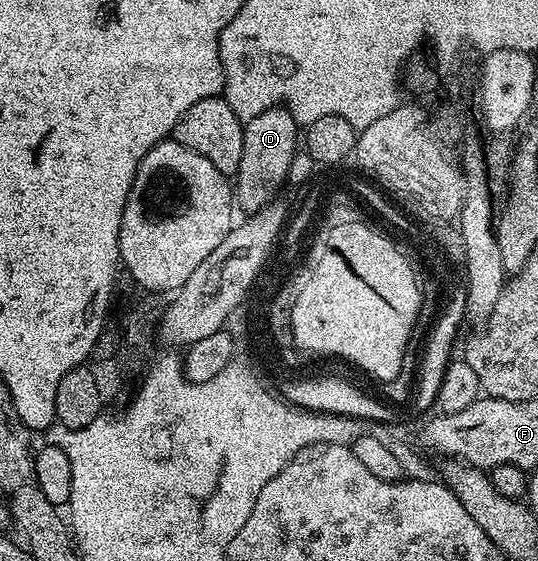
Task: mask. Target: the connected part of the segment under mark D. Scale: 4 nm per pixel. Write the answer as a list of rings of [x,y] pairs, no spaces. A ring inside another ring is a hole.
[[[285,107],[261,111],[261,115],[245,122],[241,139],[241,161],[233,178],[233,201],[238,208],[240,205],[244,209],[244,214],[252,215],[276,200],[278,193],[275,192],[283,184],[288,184],[289,167],[300,145],[301,126]]]

